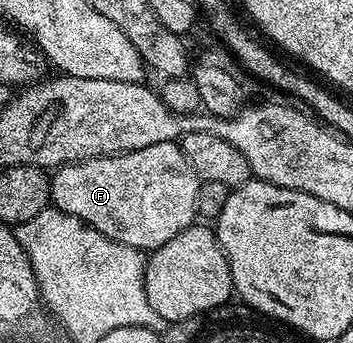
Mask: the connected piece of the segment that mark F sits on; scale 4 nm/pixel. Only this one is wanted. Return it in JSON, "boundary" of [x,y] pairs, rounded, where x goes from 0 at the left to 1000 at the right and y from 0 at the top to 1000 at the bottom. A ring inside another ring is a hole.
{"boundary":[[[450,414],[343,455],[181,478],[144,513],[144,595],[348,717],[431,729],[561,638],[558,557],[569,542],[572,528],[535,481],[510,417]]]}

